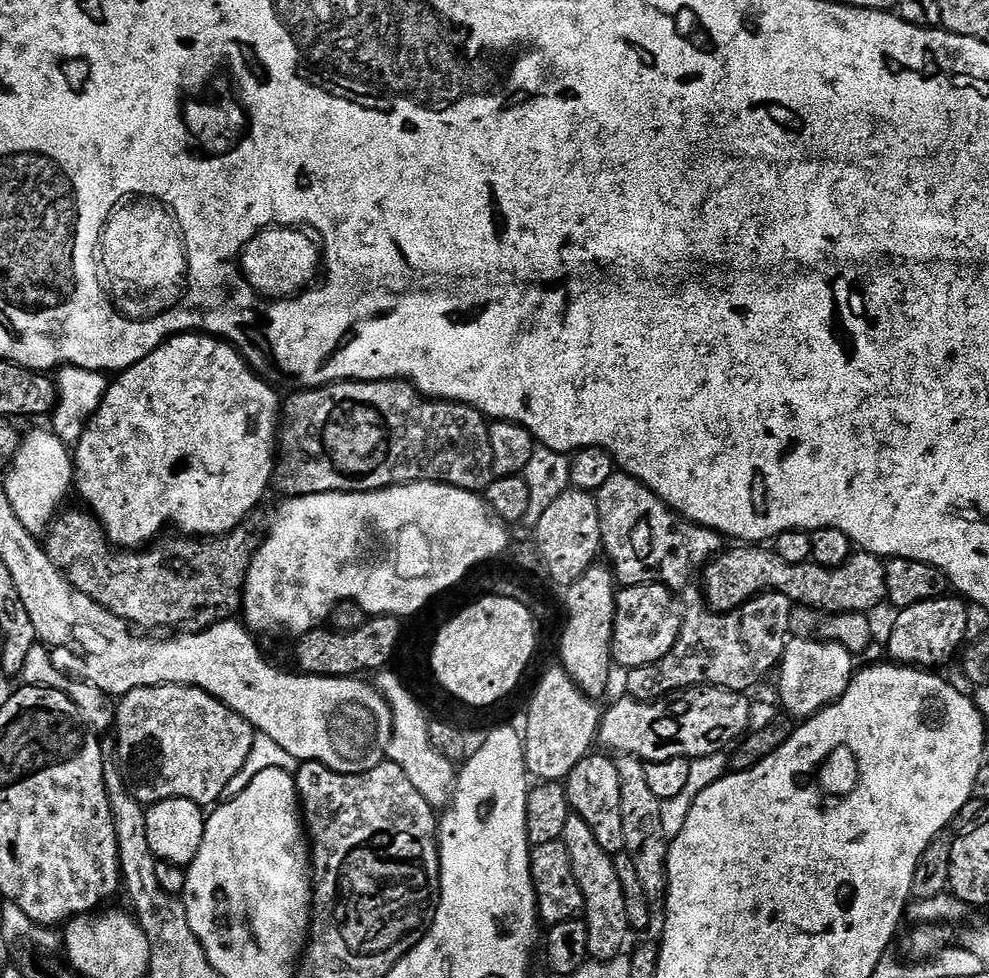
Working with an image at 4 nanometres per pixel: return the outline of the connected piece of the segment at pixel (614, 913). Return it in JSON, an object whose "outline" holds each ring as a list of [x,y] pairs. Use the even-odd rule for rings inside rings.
{"outline":[[[575,814],[569,816],[566,830],[562,830],[560,839],[564,841],[566,850],[570,850],[570,862],[574,862],[574,878],[578,878],[578,886],[584,899],[584,915],[588,926],[589,957],[593,961],[613,960],[625,951],[624,939],[630,936],[628,919],[626,918],[626,898],[622,894],[622,882],[618,882],[616,861],[608,852],[598,846],[590,826],[582,822]]]}

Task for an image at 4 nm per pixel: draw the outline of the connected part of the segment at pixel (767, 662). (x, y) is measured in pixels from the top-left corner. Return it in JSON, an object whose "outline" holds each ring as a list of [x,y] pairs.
{"outline":[[[615,471],[609,480],[601,486],[597,492],[594,493],[596,501],[598,502],[598,522],[602,526],[602,542],[600,547],[603,555],[608,555],[607,563],[610,565],[613,577],[620,586],[638,586],[639,584],[665,584],[672,592],[676,593],[681,605],[682,615],[684,621],[680,627],[680,633],[678,634],[678,642],[674,642],[674,650],[670,650],[670,654],[666,654],[666,658],[662,658],[658,662],[653,664],[647,664],[641,668],[627,669],[626,676],[628,676],[628,692],[627,695],[633,700],[662,700],[665,696],[670,696],[678,692],[683,692],[686,688],[703,688],[705,686],[709,688],[728,688],[732,692],[747,693],[748,688],[752,688],[760,679],[763,678],[767,672],[775,673],[777,671],[780,659],[784,656],[784,651],[788,645],[790,639],[790,614],[793,610],[793,602],[790,598],[786,598],[782,594],[777,592],[765,592],[761,595],[754,597],[752,600],[747,600],[740,608],[735,608],[732,612],[727,614],[721,614],[713,612],[708,607],[704,593],[702,591],[702,584],[699,579],[696,580],[692,575],[699,573],[703,569],[704,565],[708,563],[710,558],[715,558],[725,551],[726,540],[720,533],[716,532],[713,528],[703,528],[700,524],[693,524],[685,516],[679,516],[679,514],[672,509],[666,502],[662,502],[662,498],[658,498],[658,494],[654,494],[644,485],[641,480],[635,480],[628,472]]]}

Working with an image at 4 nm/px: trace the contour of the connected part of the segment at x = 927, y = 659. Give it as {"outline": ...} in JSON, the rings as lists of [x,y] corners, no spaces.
{"outline":[[[956,594],[930,598],[930,602],[914,602],[914,606],[899,609],[886,639],[887,659],[891,663],[910,668],[940,670],[956,651],[956,655],[961,651],[965,643],[968,611],[969,605]]]}

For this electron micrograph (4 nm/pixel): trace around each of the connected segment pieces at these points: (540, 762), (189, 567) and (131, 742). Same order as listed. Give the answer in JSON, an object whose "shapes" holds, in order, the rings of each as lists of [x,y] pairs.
{"shapes":[[[[562,666],[548,668],[544,677],[536,684],[536,693],[528,704],[528,717],[524,720],[522,727],[522,739],[524,741],[524,764],[528,768],[529,777],[540,782],[564,782],[582,762],[593,751],[592,743],[597,743],[600,734],[600,718],[602,715],[601,705],[594,702],[593,697],[588,696],[570,678],[570,674]]],[[[64,510],[57,515],[46,533],[46,551],[57,570],[76,589],[106,610],[113,612],[119,620],[132,626],[141,624],[144,628],[180,630],[185,626],[191,626],[199,630],[208,628],[211,624],[220,624],[223,620],[231,620],[241,611],[244,579],[258,547],[257,537],[252,537],[247,532],[247,527],[241,526],[234,532],[225,532],[219,538],[179,538],[180,540],[160,538],[151,546],[139,550],[125,550],[117,548],[108,539],[104,528],[91,511],[83,511]]],[[[185,684],[135,688],[119,697],[116,706],[114,739],[120,769],[124,772],[130,794],[145,806],[170,798],[186,798],[201,806],[215,805],[223,797],[226,785],[234,779],[234,774],[246,766],[246,758],[250,758],[250,746],[254,746],[257,734],[250,722],[213,698],[209,692]]]]}

